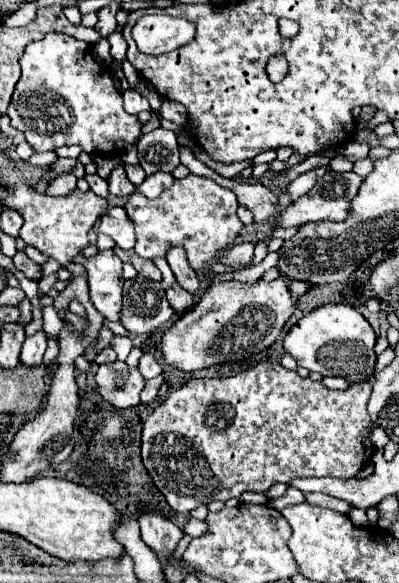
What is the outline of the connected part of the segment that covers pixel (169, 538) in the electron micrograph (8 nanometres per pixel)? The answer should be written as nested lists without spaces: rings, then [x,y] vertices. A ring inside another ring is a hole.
[[[154,514],[140,516],[138,524],[140,524],[140,534],[142,534],[144,544],[156,554],[158,562],[166,566],[176,544],[184,536],[184,532],[170,520],[162,516],[154,516]]]

